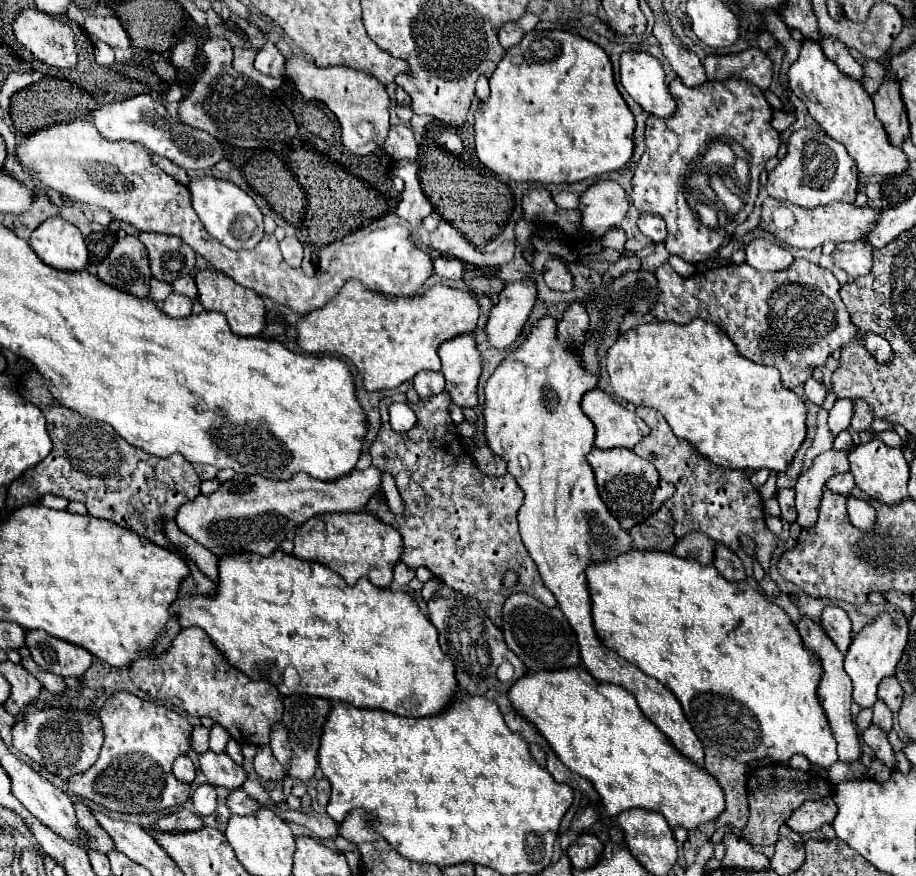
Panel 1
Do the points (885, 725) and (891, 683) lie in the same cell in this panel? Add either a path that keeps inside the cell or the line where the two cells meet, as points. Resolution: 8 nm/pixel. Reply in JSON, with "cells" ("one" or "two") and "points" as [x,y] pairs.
{"cells":"two","points":[[877,698],[883,699],[884,703],[886,703],[886,705],[890,708],[890,711],[893,714]]}

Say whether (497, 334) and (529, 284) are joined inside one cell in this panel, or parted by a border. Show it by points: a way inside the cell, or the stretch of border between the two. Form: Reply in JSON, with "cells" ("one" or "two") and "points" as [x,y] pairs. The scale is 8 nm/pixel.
{"cells":"one","points":[[497,329]]}

